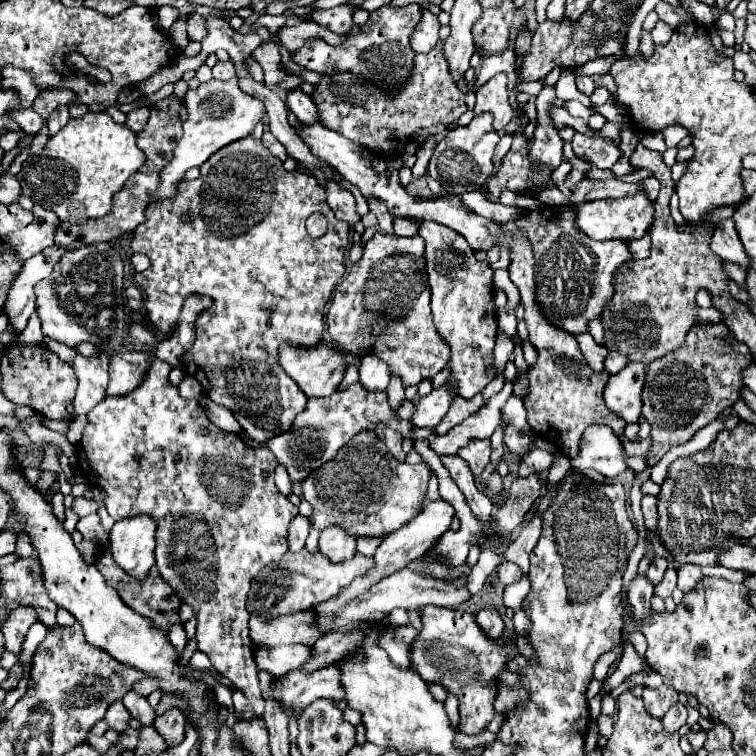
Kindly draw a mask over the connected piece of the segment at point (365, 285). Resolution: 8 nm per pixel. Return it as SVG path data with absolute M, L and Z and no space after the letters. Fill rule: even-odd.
M377 231L375 237L373 237L371 241L367 241L367 245L365 245L365 249L363 249L361 261L355 263L355 265L351 265L349 273L347 273L347 275L343 277L343 281L337 285L335 295L333 295L333 299L331 299L329 313L327 313L327 331L329 331L331 339L335 341L335 345L337 345L339 349L347 349L347 353L349 353L351 357L363 357L363 355L359 355L359 353L377 355L379 359L383 359L383 361L389 365L391 375L395 375L395 377L399 377L399 379L403 381L403 387L419 385L419 381L431 379L433 375L437 375L437 373L447 365L447 361L449 361L449 357L451 357L451 347L449 347L447 341L439 335L439 331L437 331L437 327L435 327L435 323L433 323L433 315L431 315L431 307L429 307L427 273L425 273L425 265L423 265L423 249L425 249L425 241L423 241L423 237L419 237L419 235L415 235L415 237L411 237L411 239L409 239L409 237L397 237L397 235L387 237L387 233L379 233L379 231ZM373 307L387 307L387 313L377 311L377 309L373 309Z

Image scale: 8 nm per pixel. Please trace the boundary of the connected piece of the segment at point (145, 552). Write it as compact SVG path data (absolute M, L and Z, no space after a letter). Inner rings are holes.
M151 515L119 519L109 533L109 541L115 563L129 575L143 579L155 565L155 519Z

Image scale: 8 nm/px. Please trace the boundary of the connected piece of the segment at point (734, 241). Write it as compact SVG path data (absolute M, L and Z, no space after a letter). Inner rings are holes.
M723 219L723 221L719 221L719 225L715 225L715 233L711 237L711 249L723 261L737 263L739 267L745 267L745 269L751 267L751 259L745 253L743 243L739 241L733 219Z

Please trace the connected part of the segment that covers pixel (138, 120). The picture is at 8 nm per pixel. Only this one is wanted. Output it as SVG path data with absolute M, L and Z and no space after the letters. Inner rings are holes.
M139 107L139 109L131 111L131 113L127 113L125 125L127 125L131 131L137 133L139 129L143 129L143 125L147 123L147 119L149 119L149 107Z

